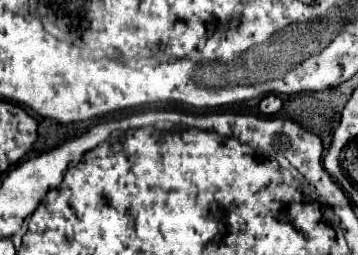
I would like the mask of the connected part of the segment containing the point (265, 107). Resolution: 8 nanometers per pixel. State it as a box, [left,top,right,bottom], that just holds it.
[258,95,282,115]

